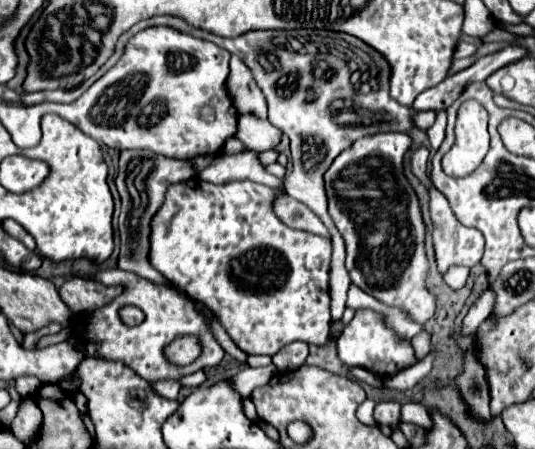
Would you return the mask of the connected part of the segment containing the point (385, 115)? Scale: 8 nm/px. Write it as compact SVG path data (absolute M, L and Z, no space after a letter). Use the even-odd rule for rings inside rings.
M156 16L156 18L148 18L138 22L136 26L132 26L128 32L122 34L122 38L116 44L116 52L112 54L112 58L86 82L82 82L78 88L72 90L54 90L54 92L32 92L32 94L24 94L22 96L22 104L26 106L34 106L34 104L42 104L42 102L72 102L76 100L80 94L84 94L104 72L108 72L122 56L122 50L126 46L126 42L138 34L140 30L146 30L150 26L170 26L174 30L180 30L184 34L192 34L196 38L214 42L216 46L228 50L230 54L236 54L250 70L252 76L256 80L256 84L260 86L260 90L266 96L268 102L268 112L270 112L270 122L280 128L288 138L290 138L290 150L292 150L292 164L294 170L284 178L284 188L286 192L296 198L298 202L306 204L312 212L316 212L324 224L328 226L330 234L332 234L332 266L330 266L330 314L334 322L334 334L338 336L340 330L344 328L340 319L343 316L346 306L356 310L374 310L378 314L378 302L374 298L370 298L368 294L360 292L358 286L350 286L350 278L348 272L344 268L344 240L338 234L336 226L332 224L328 210L326 210L326 194L324 194L324 172L328 170L328 166L332 164L332 160L346 150L346 140L354 142L360 136L366 134L376 134L376 132L406 132L412 126L412 114L410 108L400 106L392 96L390 96L390 74L392 68L388 64L388 60L378 52L372 54L372 58L376 58L376 66L380 66L380 70L376 70L376 74L364 74L364 78L360 78L360 86L356 86L356 82L348 82L348 86L340 86L340 82L336 82L336 78L316 78L316 74L312 74L312 50L316 42L320 42L320 36L314 36L312 40L312 32L320 32L320 30L294 30L296 38L284 42L284 30L258 30L258 32L248 32L242 34L240 38L220 38L214 34L208 34L204 30L196 30L192 26L188 26L184 20L172 18L172 16ZM348 104L354 106L354 110L348 110Z

